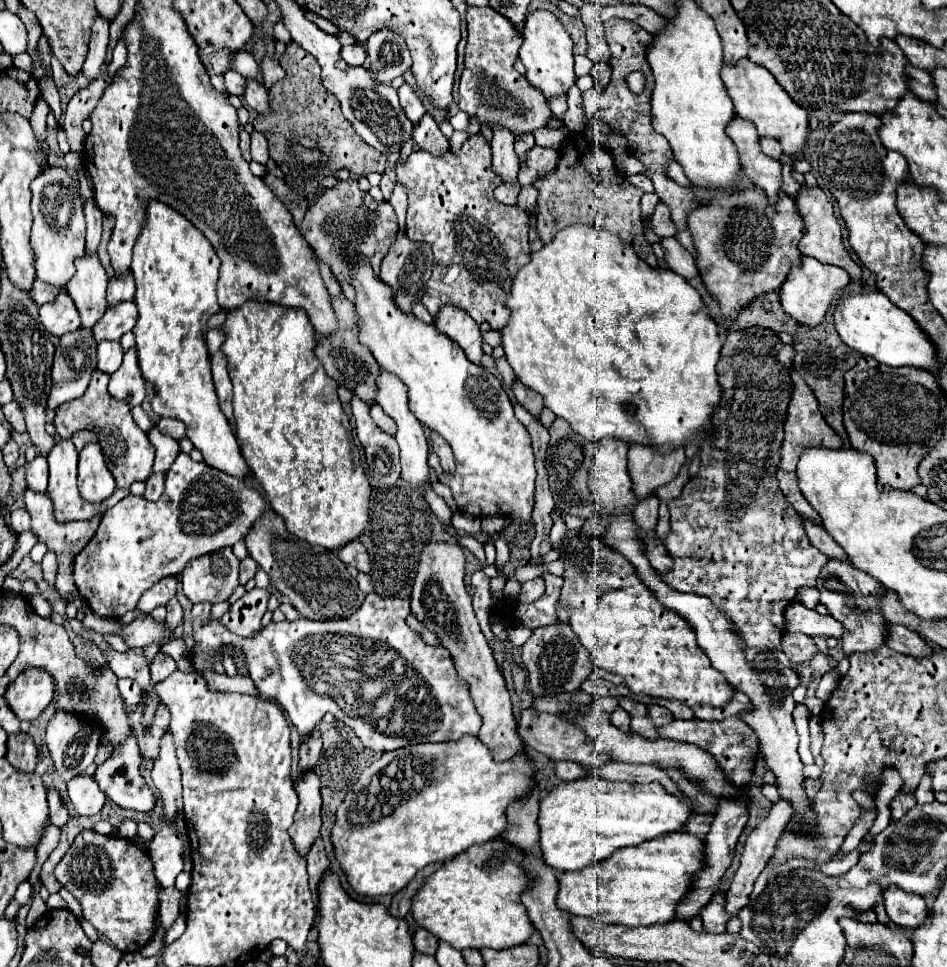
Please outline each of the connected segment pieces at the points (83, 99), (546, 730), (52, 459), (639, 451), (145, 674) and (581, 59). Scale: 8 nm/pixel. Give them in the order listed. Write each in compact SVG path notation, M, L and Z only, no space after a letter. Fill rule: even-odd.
M103 77L103 79L93 79L85 89L77 91L73 95L73 99L67 103L67 111L65 111L65 121L63 121L63 129L67 133L69 145L73 151L83 151L85 147L85 133L83 133L83 119L87 119L95 105L99 103L103 91L109 87L113 79L111 77Z
M527 709L521 715L521 723L517 727L517 733L527 747L533 747L535 751L547 755L553 761L561 761L561 759L575 761L581 767L595 771L595 773L601 771L603 765L609 761L609 755L601 755L601 753L593 751L593 745L589 743L589 739L585 739L585 731L581 731L581 727L575 727L569 721L563 721L559 715L541 713L537 709Z
M59 441L53 449L51 449L51 453L49 453L49 457L47 457L47 461L49 461L49 491L47 491L47 497L51 499L51 503L53 503L53 511L55 511L55 519L59 521L59 523L63 523L63 521L77 521L77 519L89 519L89 517L93 517L93 513L95 511L101 511L101 509L111 509L115 503L119 503L121 499L125 499L127 495L129 495L129 489L117 489L105 503L101 503L101 505L93 505L93 503L89 503L89 501L85 501L85 499L81 499L81 495L79 495L79 489L77 489L77 449L75 449L75 445L71 443L71 441Z
M635 443L629 447L629 473L637 499L649 497L657 487L673 481L679 467L685 463L685 449L665 455L653 455L651 447ZM677 469L677 471L675 471Z
M131 649L125 653L117 653L117 651L101 651L109 669L117 675L117 677L129 677L133 681L137 681L143 689L151 687L151 679L149 679L149 665L145 661L143 649Z
M575 55L575 75L581 77L581 75L589 75L591 73L591 59L587 55Z

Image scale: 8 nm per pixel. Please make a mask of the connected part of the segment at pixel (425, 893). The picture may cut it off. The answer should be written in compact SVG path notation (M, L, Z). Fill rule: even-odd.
M503 839L469 847L469 851L463 851L457 859L449 859L449 863L443 863L425 877L421 889L413 895L411 917L419 927L431 931L459 951L469 947L505 949L525 943L533 933L533 925L519 895L531 881L521 869L521 861L521 851Z

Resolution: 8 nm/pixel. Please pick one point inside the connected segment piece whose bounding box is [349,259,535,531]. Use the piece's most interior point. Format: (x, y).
(494, 474)

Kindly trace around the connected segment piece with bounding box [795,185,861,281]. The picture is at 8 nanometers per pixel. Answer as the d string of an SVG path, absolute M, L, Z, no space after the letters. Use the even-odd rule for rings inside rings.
M803 185L799 189L799 193L795 195L795 207L797 207L797 213L803 219L803 225L805 225L805 235L799 241L799 251L803 255L811 255L811 257L819 259L821 263L829 263L829 265L837 265L837 267L845 269L853 281L859 279L861 277L861 267L851 259L851 255L843 247L841 225L839 225L839 221L833 213L833 205L827 199L827 195L819 187Z

